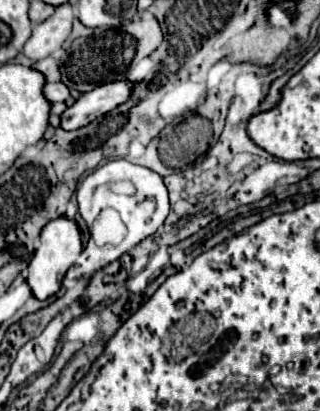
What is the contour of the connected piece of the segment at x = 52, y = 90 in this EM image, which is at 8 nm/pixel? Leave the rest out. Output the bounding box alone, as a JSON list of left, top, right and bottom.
[45,83,69,103]

